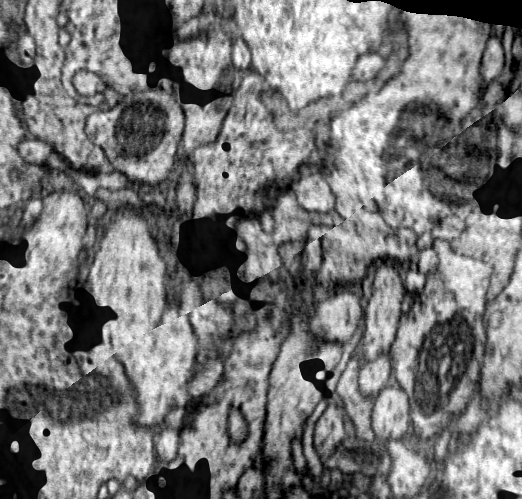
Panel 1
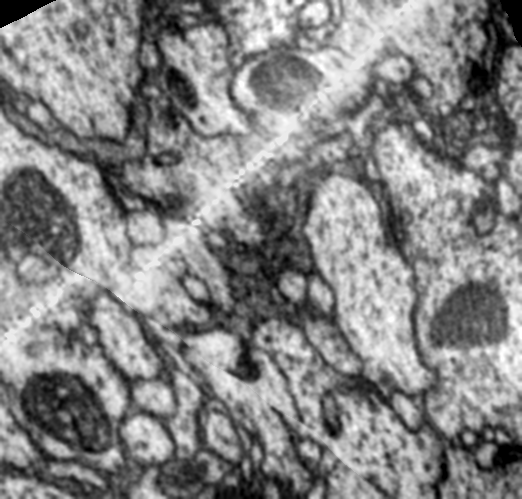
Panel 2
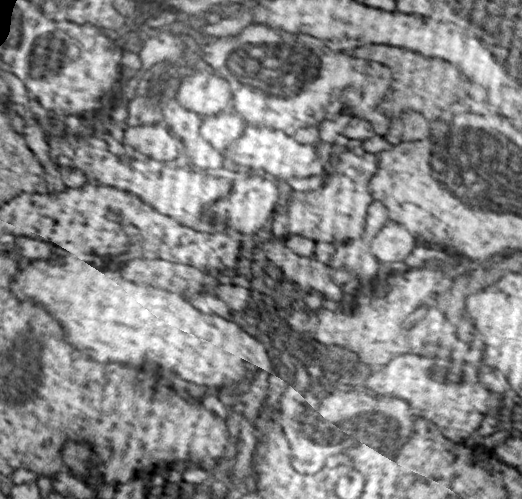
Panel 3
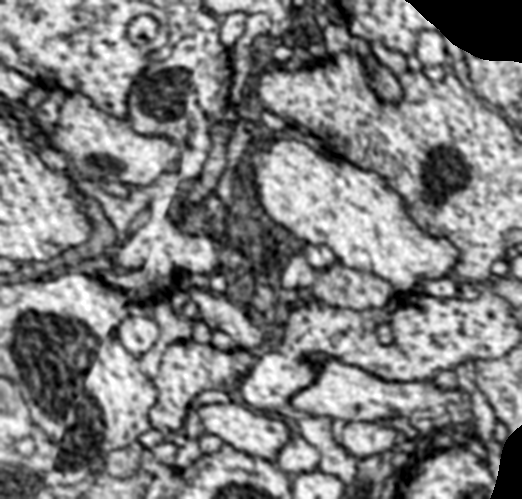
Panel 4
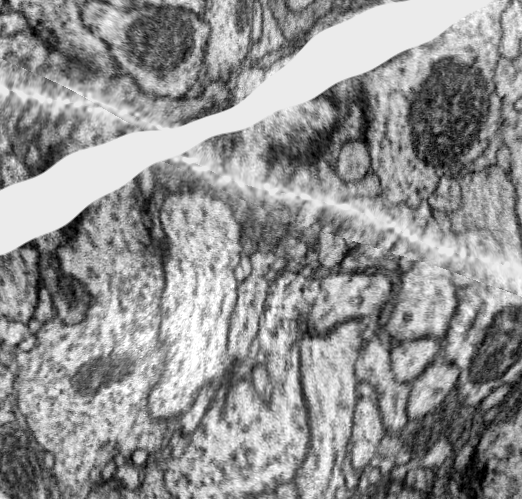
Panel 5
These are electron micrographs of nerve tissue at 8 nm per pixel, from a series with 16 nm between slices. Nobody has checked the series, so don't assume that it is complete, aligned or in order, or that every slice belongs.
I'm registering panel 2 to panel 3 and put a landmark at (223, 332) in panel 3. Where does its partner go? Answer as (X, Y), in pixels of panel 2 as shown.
(330, 263)

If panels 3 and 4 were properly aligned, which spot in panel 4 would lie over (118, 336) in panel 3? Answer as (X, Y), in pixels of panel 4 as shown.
(361, 195)

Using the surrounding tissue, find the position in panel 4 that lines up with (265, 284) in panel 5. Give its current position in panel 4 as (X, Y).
(317, 293)

